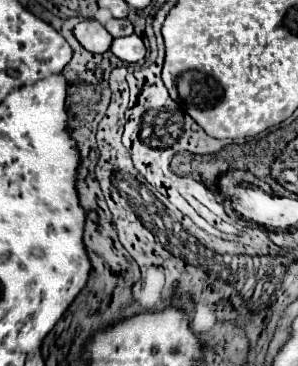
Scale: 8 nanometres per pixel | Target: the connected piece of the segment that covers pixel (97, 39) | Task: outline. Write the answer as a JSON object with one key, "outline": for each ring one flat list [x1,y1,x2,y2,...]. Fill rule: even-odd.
{"outline":[[82,21,74,27,76,39,92,53,106,53,112,45,112,35,98,21]]}

